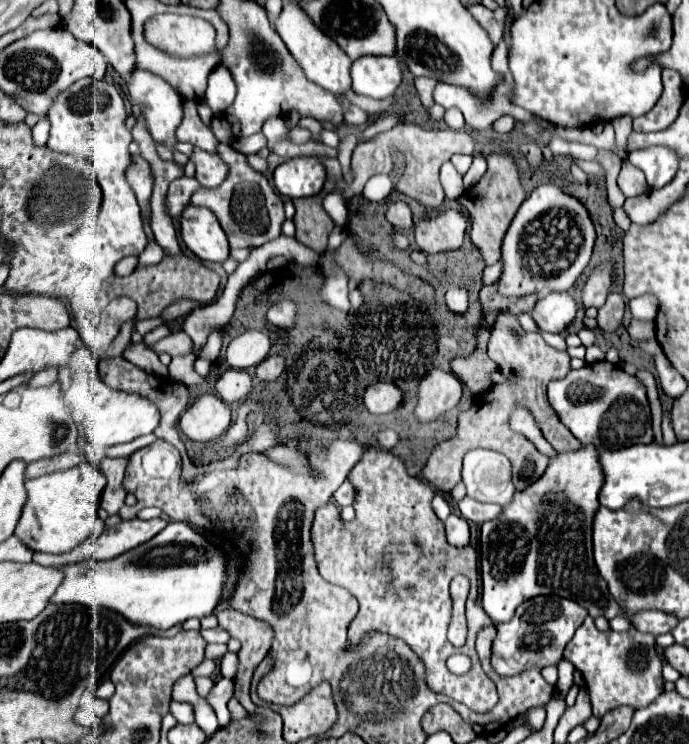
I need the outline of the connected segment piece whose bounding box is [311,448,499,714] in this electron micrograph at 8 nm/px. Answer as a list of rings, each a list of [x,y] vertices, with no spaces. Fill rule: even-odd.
[[[367,448],[349,478],[353,478],[353,486],[357,488],[353,504],[357,512],[355,520],[343,524],[339,510],[329,504],[317,512],[311,536],[319,574],[327,582],[351,592],[359,602],[359,612],[348,627],[349,644],[359,646],[359,642],[375,630],[399,638],[423,662],[425,682],[433,692],[445,694],[473,712],[489,712],[499,696],[495,684],[485,676],[475,652],[475,634],[493,624],[479,602],[477,550],[471,546],[459,550],[447,544],[443,522],[431,508],[435,490],[427,482],[409,476],[399,456],[387,450]],[[457,574],[467,576],[471,582],[467,598],[469,634],[461,648],[451,646],[447,640],[451,618],[449,584]],[[453,654],[469,656],[471,672],[463,676],[449,672],[445,662]]]

